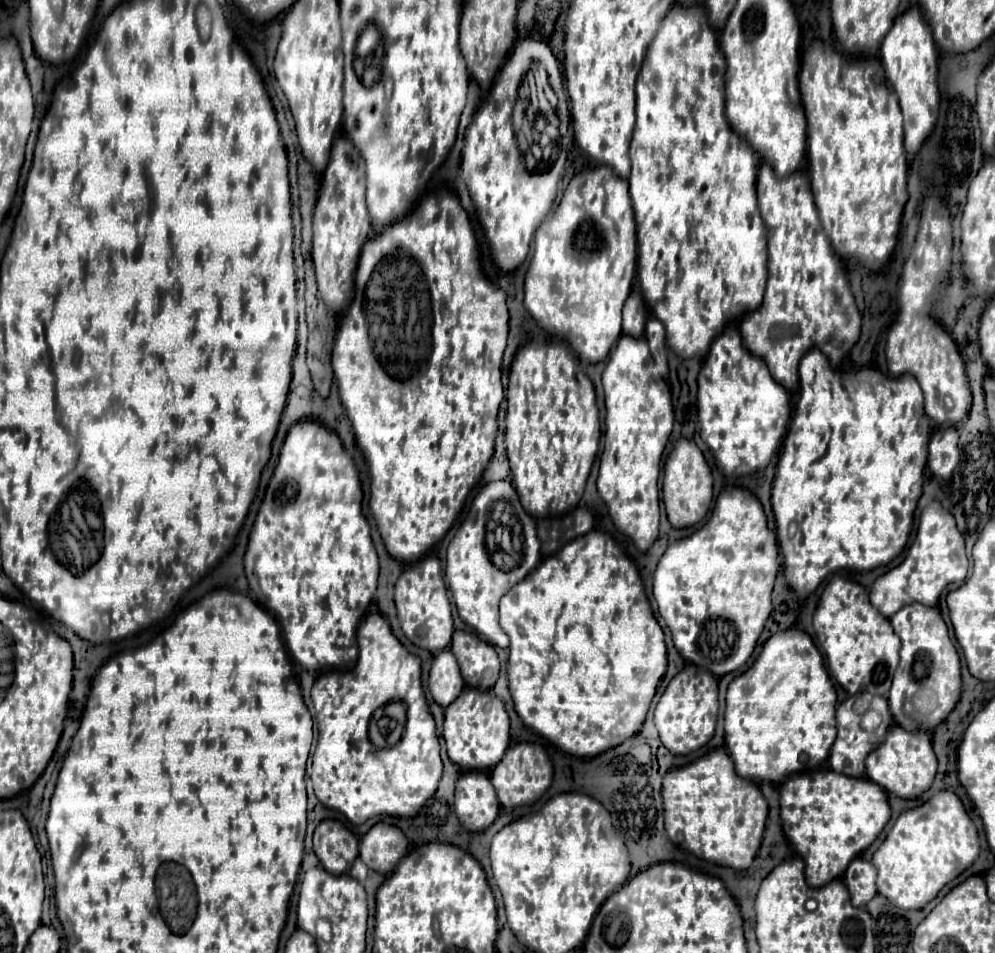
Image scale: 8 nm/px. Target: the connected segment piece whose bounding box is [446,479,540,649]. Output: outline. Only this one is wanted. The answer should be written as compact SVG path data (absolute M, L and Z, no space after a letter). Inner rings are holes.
M510 479L494 481L482 487L482 491L478 493L472 505L474 507L470 507L468 517L464 519L464 523L460 525L460 529L456 531L454 539L448 545L446 583L448 583L448 589L452 591L460 619L466 625L474 627L478 635L492 641L492 645L506 649L508 635L498 625L498 603L504 593L508 593L518 581L522 581L540 563L540 541L536 537L536 523L532 521L532 517L528 517L528 513L524 513L524 509L520 509L520 501L516 497L516 491Z

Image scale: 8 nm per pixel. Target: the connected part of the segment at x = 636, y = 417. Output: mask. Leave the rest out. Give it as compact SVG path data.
M622 335L602 375L606 403L604 451L596 489L608 507L614 527L630 537L638 551L646 553L658 539L660 491L658 475L666 443L674 427L672 397L666 381L658 375L646 339Z

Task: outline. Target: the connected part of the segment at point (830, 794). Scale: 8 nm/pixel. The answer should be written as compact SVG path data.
M830 769L790 777L780 789L782 827L786 839L806 863L806 881L812 889L844 875L852 859L860 857L890 821L886 793L872 781L852 781Z

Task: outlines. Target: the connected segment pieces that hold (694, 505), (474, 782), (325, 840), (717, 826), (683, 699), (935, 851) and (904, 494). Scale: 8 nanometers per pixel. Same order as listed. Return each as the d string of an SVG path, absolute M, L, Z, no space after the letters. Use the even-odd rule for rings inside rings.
M680 439L664 465L664 507L674 529L686 529L700 523L712 503L712 473L696 443Z
M468 771L462 773L456 783L454 813L462 827L470 833L488 829L500 813L496 791L486 773Z
M322 821L314 831L314 853L332 875L346 875L358 857L358 839L340 823Z
M716 749L688 767L668 771L662 783L662 799L666 833L674 845L698 859L736 871L752 865L762 843L768 803L756 785L736 775L724 749Z
M686 665L684 671L680 671L670 681L668 689L660 697L654 711L654 723L660 733L660 741L672 755L688 755L704 747L714 735L716 719L718 719L718 681L706 669L696 669L696 665Z
M940 791L928 803L904 811L882 847L874 853L872 863L878 871L878 893L898 909L924 909L950 881L978 859L978 853L978 831L966 815L962 801L952 791Z
M820 349L804 355L800 361L800 401L790 421L772 483L772 511L784 559L784 577L798 599L806 601L836 569L872 571L892 563L902 553L922 495L928 441L930 421L924 417L922 393L914 377L892 381L892 377L868 367L844 373L842 369L832 369ZM790 523L798 525L792 539L788 537Z

